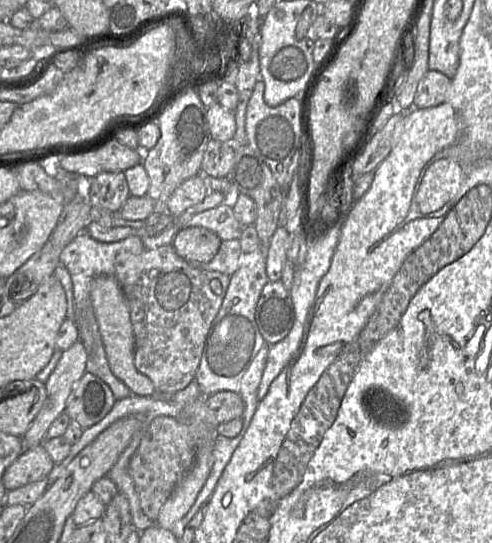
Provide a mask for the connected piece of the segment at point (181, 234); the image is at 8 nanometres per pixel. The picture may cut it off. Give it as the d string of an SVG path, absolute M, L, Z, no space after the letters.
M200 226L180 229L172 242L175 252L190 264L210 262L220 244L221 239L214 232Z

